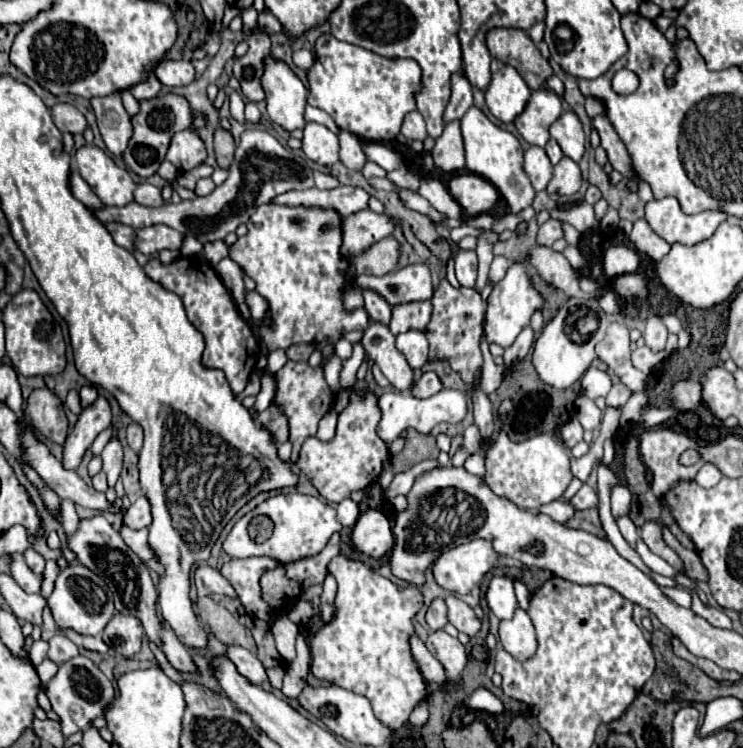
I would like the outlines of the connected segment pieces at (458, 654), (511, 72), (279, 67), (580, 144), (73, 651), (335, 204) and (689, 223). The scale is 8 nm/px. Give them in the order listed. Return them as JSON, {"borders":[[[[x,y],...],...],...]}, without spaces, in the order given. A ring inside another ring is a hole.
{"borders":[[[[441,629],[441,631],[431,633],[425,645],[441,661],[441,665],[445,667],[449,677],[453,677],[453,679],[461,677],[465,663],[467,663],[467,649],[459,643],[459,639],[447,635]]],[[[503,65],[497,73],[493,73],[491,83],[485,89],[485,103],[489,111],[503,123],[511,123],[523,111],[529,97],[531,89],[511,65]]],[[[267,55],[263,63],[265,67],[261,75],[261,85],[265,91],[269,117],[287,131],[303,129],[303,111],[307,105],[307,89],[303,81],[285,61],[279,61],[273,55]]],[[[565,111],[549,129],[551,137],[559,143],[563,153],[573,159],[581,161],[583,151],[585,151],[585,133],[579,117],[573,111]]],[[[55,635],[55,637],[49,641],[47,657],[49,657],[53,663],[61,665],[61,663],[65,663],[65,661],[73,659],[75,655],[79,655],[79,651],[77,651],[75,643],[71,643],[65,635]]],[[[339,185],[329,191],[321,191],[317,187],[307,191],[289,191],[287,195],[279,195],[273,199],[273,203],[283,205],[305,205],[305,207],[331,207],[337,209],[341,215],[353,215],[369,205],[369,193],[361,187],[345,187]]],[[[675,197],[653,199],[645,205],[645,219],[651,229],[663,237],[667,243],[683,243],[695,245],[699,241],[709,239],[719,223],[727,221],[727,213],[723,211],[701,211],[695,215],[687,215],[681,211]]]]}

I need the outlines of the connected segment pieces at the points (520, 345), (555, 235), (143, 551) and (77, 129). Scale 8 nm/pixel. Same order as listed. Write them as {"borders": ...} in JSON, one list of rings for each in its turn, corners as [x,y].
{"borders":[[[[525,327],[521,331],[521,335],[515,339],[515,343],[505,349],[505,355],[503,355],[505,357],[505,365],[511,367],[515,361],[521,361],[529,353],[529,349],[533,345],[533,339],[535,339],[533,329],[531,327]]],[[[549,219],[545,225],[539,227],[537,231],[537,245],[545,245],[545,247],[551,247],[557,239],[563,237],[563,231],[561,231],[561,223],[557,219]]],[[[123,525],[121,537],[123,537],[123,541],[127,543],[127,547],[129,547],[141,561],[147,563],[149,559],[155,557],[155,555],[151,555],[151,549],[147,547],[147,529],[143,529],[143,531],[131,531],[129,527]]],[[[59,103],[51,109],[51,113],[53,113],[53,121],[59,127],[59,131],[65,131],[71,135],[83,135],[85,133],[87,119],[73,105],[61,105]]]]}

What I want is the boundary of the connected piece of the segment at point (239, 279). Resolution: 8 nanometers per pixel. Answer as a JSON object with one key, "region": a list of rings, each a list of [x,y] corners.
{"region":[[[225,257],[217,267],[215,271],[219,273],[219,277],[223,279],[223,283],[229,287],[231,295],[233,295],[233,301],[237,303],[239,307],[239,313],[243,315],[243,319],[251,319],[251,311],[249,311],[249,305],[245,301],[247,297],[247,291],[245,291],[245,283],[243,283],[243,273],[239,269],[239,265],[235,261],[231,261],[229,257]]]}

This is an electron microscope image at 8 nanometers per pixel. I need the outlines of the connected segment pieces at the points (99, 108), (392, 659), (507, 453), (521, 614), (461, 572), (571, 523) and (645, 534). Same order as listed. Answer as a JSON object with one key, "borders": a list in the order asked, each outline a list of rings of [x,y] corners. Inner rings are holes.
{"borders":[[[[119,93],[107,97],[93,97],[91,107],[107,149],[113,155],[121,155],[127,147],[127,139],[131,137],[131,119],[123,109]]],[[[337,555],[327,565],[329,573],[337,581],[337,595],[335,595],[335,615],[331,623],[323,625],[317,635],[311,639],[311,673],[317,679],[329,681],[331,685],[349,689],[357,695],[363,695],[369,699],[375,717],[391,727],[399,729],[403,723],[407,723],[411,711],[421,703],[429,699],[427,681],[421,675],[421,669],[411,653],[411,637],[415,637],[413,619],[423,607],[423,595],[415,585],[399,587],[391,583],[389,579],[381,577],[376,571],[365,567],[361,561],[351,561],[343,555]]],[[[499,433],[495,445],[487,449],[485,481],[497,497],[509,499],[521,509],[535,511],[537,507],[551,503],[563,495],[573,479],[569,463],[571,461],[565,447],[551,435],[537,435],[535,439],[513,443],[507,433]]],[[[517,609],[513,619],[501,621],[499,639],[501,639],[503,647],[519,661],[529,659],[537,647],[535,627],[523,609]]],[[[475,539],[439,555],[431,567],[431,573],[439,587],[465,595],[483,579],[489,569],[495,567],[497,559],[499,555],[493,551],[491,541]]],[[[585,509],[585,511],[575,511],[575,515],[565,523],[567,527],[573,527],[573,529],[583,529],[583,531],[589,531],[597,537],[605,537],[605,531],[599,523],[599,513],[597,509]]],[[[645,523],[645,525],[641,527],[641,537],[643,537],[645,545],[647,545],[655,555],[659,555],[661,559],[665,559],[665,561],[677,571],[683,569],[683,563],[681,563],[679,555],[677,555],[673,549],[669,549],[669,547],[665,545],[665,541],[661,539],[661,525],[659,525],[659,523]]]]}

